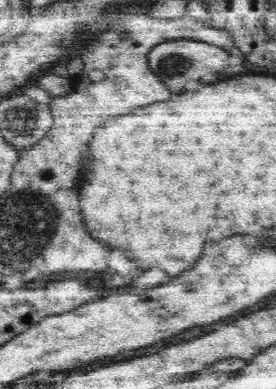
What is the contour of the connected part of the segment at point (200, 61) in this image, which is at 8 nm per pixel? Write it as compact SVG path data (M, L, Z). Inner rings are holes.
M179 39L161 42L161 44L154 46L149 52L147 62L149 68L161 79L161 82L167 84L169 90L185 92L183 86L189 80L199 80L209 72L219 73L229 66L229 58L231 55L228 50L222 47L193 39Z

